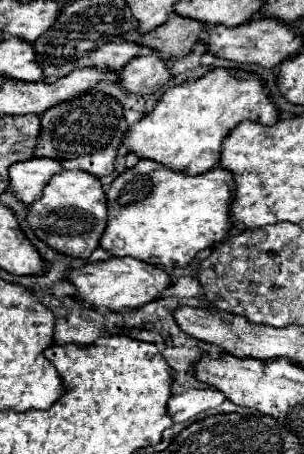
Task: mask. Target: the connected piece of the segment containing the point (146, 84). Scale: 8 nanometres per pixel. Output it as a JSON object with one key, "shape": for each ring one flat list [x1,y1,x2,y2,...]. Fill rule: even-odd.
{"shape":[[149,53,145,57,135,57,129,61,119,73,117,85,131,95,143,97,157,93,169,79,171,73,165,61,157,53]]}

